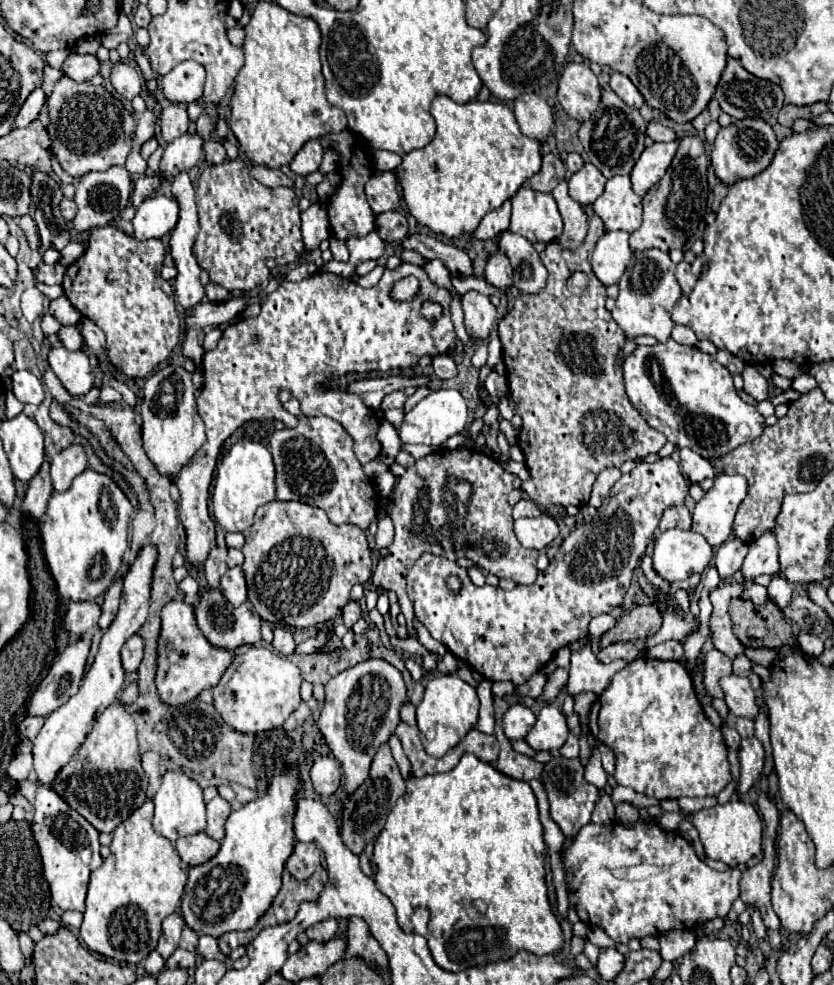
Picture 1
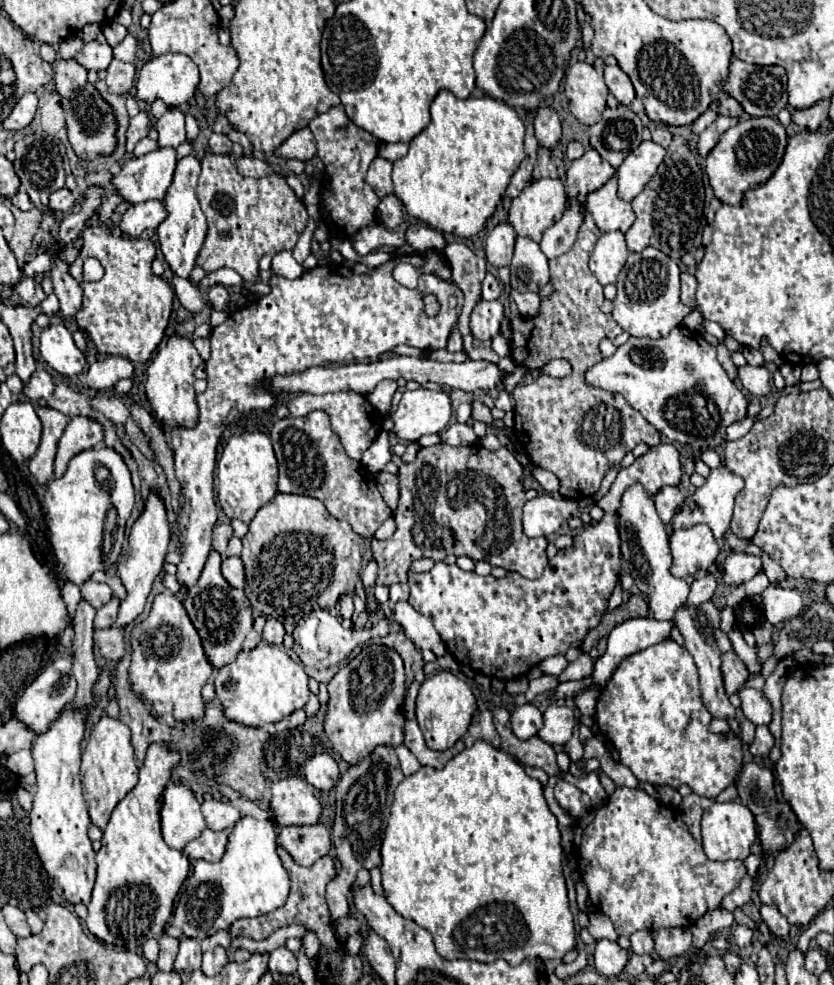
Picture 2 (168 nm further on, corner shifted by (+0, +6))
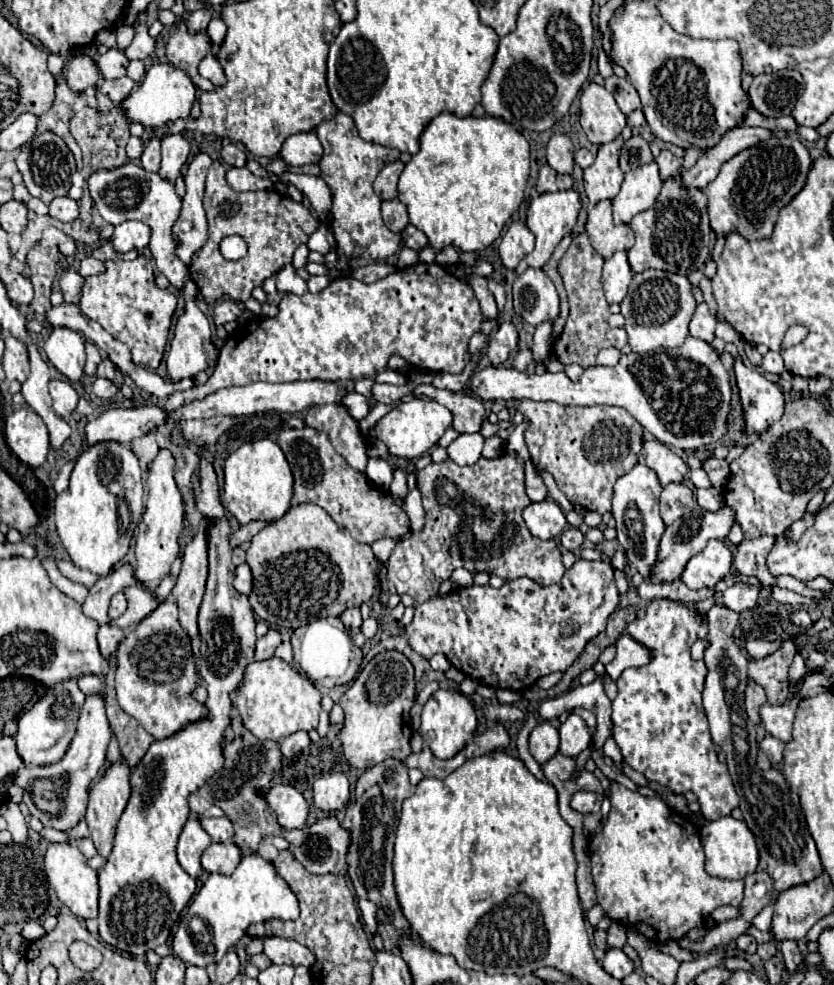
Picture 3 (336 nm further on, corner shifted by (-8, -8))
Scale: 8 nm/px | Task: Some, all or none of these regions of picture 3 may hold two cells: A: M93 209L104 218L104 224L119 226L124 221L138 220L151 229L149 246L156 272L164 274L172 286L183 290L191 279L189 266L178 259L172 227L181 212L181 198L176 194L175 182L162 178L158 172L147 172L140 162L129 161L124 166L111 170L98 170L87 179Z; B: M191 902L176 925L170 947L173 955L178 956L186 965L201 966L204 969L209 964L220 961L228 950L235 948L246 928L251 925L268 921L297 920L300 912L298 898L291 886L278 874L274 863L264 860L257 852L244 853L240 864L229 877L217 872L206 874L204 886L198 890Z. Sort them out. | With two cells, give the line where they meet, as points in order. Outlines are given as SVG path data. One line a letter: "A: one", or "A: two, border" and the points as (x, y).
A: one
B: one

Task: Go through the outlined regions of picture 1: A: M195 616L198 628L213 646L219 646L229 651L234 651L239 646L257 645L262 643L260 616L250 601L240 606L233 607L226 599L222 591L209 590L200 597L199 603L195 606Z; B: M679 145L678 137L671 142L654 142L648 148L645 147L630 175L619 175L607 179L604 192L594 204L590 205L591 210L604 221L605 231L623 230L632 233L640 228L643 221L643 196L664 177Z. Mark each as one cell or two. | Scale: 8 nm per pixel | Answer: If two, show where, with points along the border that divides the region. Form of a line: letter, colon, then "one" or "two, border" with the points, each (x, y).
A: one
B: two, border (629, 175), (631, 187), (642, 197)

